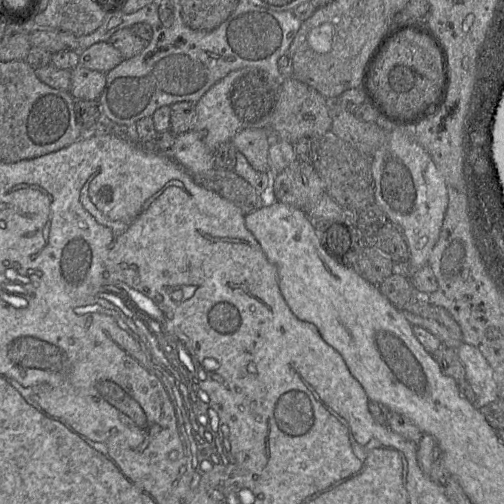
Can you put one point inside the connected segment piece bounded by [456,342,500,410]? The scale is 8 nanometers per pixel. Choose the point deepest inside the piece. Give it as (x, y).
(479, 375)

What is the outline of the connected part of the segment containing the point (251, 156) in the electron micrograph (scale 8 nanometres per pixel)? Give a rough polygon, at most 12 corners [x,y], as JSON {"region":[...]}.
{"region":[[253,128],[232,142],[249,164],[269,173],[271,134]]}

